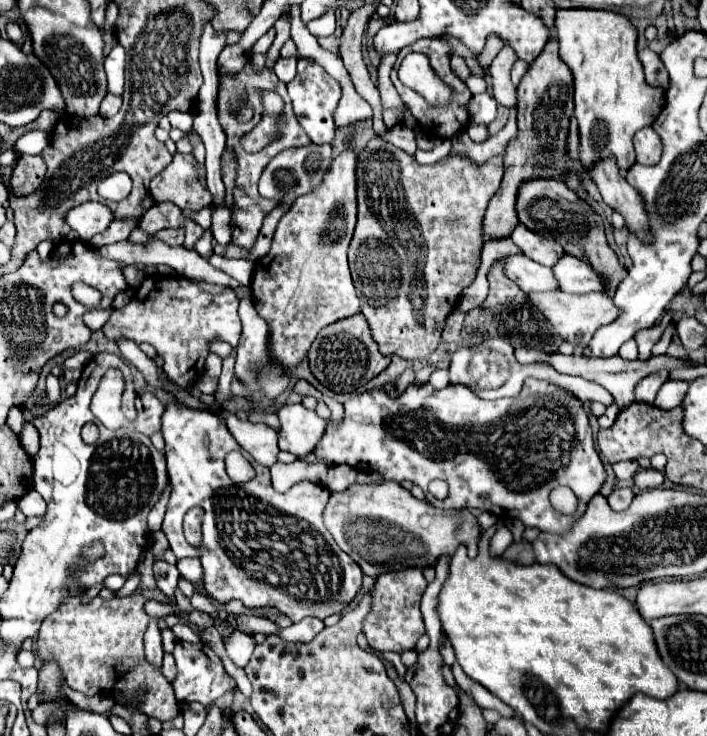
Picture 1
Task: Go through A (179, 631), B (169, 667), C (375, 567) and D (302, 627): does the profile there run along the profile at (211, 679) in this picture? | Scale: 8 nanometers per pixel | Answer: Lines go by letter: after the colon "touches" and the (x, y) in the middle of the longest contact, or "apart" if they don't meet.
A: touches (188, 641)
B: touches (175, 667)
C: apart
D: apart

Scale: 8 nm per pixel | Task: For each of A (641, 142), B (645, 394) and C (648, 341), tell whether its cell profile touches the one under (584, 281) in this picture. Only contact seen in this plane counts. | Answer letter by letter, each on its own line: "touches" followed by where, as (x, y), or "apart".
A: apart
B: apart
C: apart

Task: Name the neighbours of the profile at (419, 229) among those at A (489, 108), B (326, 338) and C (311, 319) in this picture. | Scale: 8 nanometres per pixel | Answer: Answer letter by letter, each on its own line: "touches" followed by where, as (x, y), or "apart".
A: apart
B: touches (373, 337)
C: touches (353, 232)

